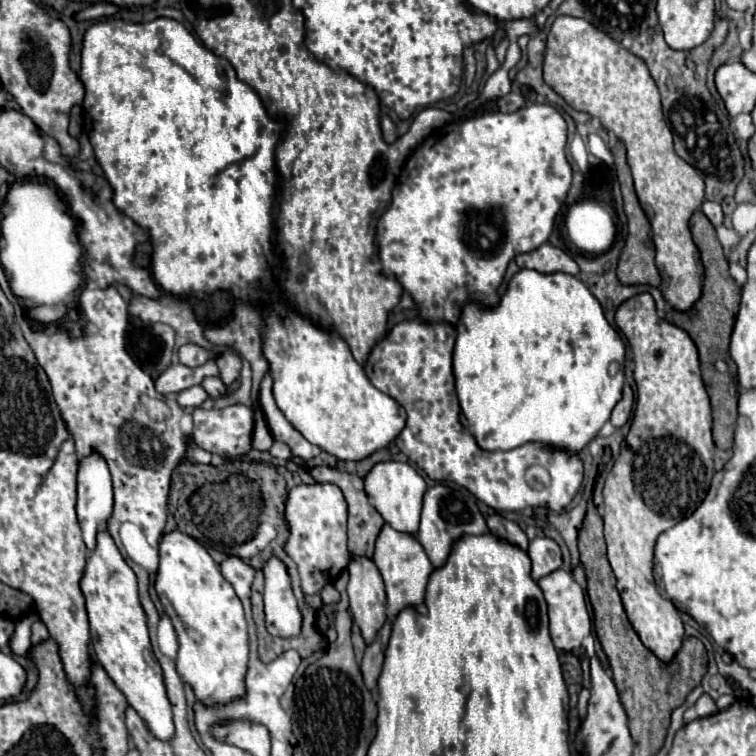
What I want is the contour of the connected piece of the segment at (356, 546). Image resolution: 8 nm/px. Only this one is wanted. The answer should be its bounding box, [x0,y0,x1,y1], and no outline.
[310,466,384,558]

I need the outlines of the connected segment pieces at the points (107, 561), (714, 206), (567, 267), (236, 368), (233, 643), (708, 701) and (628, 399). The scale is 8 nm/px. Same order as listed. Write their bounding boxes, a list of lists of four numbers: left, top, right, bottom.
[[80,530,174,742],[702,200,722,226],[516,244,580,276],[218,352,242,384],[156,532,248,706],[684,694,718,724],[610,384,634,428]]

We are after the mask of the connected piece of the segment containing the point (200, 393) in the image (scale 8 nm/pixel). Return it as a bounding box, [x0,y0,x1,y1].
[176,386,208,408]

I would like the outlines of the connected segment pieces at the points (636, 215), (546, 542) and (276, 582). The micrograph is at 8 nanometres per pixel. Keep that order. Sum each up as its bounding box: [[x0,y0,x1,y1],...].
[[610,136,660,286],[528,536,562,580],[264,556,302,638]]

